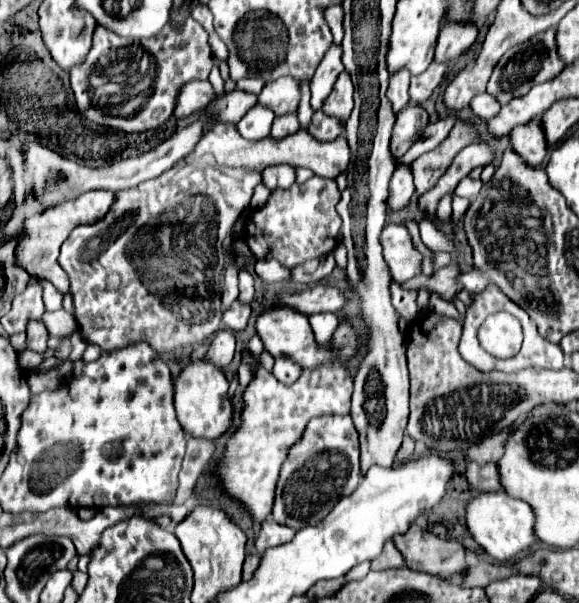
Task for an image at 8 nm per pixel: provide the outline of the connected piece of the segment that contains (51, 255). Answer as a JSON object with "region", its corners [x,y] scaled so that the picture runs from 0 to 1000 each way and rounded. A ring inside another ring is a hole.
{"region":[[[162,315],[162,318],[149,318],[142,325],[135,325],[131,332],[121,335],[107,335],[100,342],[83,345],[79,352],[69,352],[62,358],[52,358],[41,365],[38,375],[38,398],[31,398],[31,411],[28,411],[28,438],[35,438],[38,444],[45,444],[45,451],[55,461],[79,461],[86,464],[107,488],[121,484],[121,468],[114,451],[97,438],[100,431],[100,418],[107,401],[117,395],[117,388],[135,375],[135,371],[162,371],[166,365],[173,365],[190,338],[197,335],[197,318],[187,315]]]}

